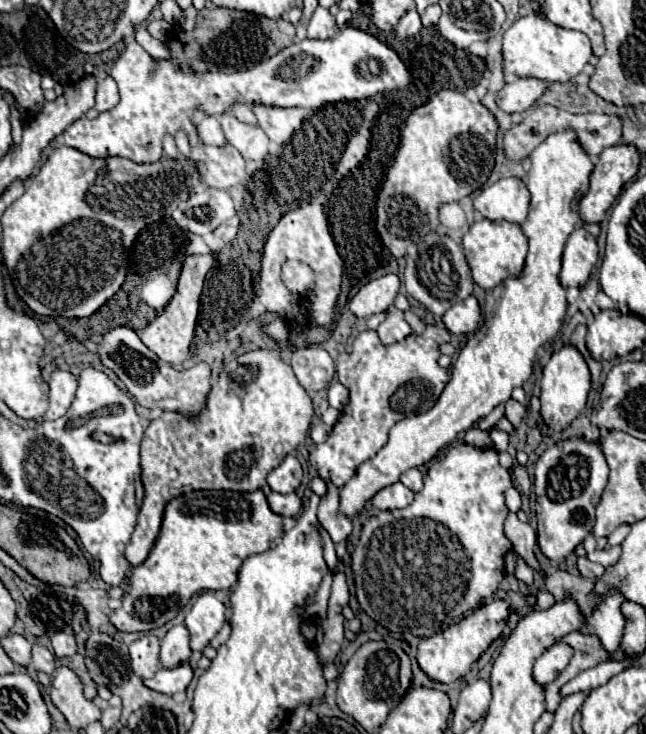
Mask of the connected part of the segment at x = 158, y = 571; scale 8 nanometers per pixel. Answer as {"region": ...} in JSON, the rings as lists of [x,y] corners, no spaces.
{"region":[[[191,491],[165,505],[159,535],[149,557],[133,567],[123,605],[111,611],[109,621],[123,633],[147,633],[177,617],[187,601],[201,591],[219,591],[235,585],[245,555],[263,553],[283,535],[283,519],[267,505],[263,491]]]}

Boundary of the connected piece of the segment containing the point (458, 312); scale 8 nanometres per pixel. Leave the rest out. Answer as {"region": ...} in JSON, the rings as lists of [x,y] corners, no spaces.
{"region":[[[471,295],[459,303],[455,303],[453,307],[449,307],[443,315],[441,321],[447,327],[449,333],[473,333],[479,327],[479,317],[481,317],[481,307],[477,303],[477,299]]]}

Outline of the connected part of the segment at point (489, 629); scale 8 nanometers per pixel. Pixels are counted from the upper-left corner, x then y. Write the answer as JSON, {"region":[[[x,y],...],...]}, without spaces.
{"region":[[[495,599],[495,601],[481,605],[473,613],[465,615],[459,623],[451,625],[449,629],[433,637],[421,639],[419,651],[417,651],[419,667],[435,683],[453,683],[465,677],[471,671],[471,665],[481,657],[481,653],[501,635],[507,623],[507,617],[509,617],[509,603],[503,599]]]}

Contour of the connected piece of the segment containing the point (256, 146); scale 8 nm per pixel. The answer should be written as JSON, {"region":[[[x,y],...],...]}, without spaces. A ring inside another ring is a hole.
{"region":[[[231,113],[219,115],[219,121],[225,131],[227,141],[233,147],[237,147],[245,159],[265,159],[267,157],[269,139],[263,133],[263,129],[259,129],[257,125],[243,123],[237,117],[233,117]]]}

